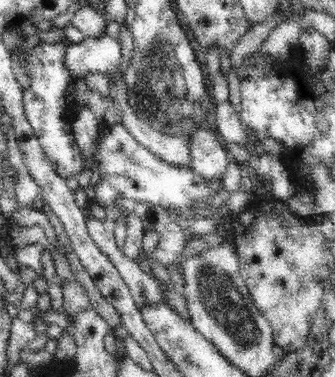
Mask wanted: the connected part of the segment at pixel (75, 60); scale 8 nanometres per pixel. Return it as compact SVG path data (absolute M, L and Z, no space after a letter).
M109 36L88 37L80 43L66 45L63 65L73 78L85 73L108 73L121 62L121 44Z

